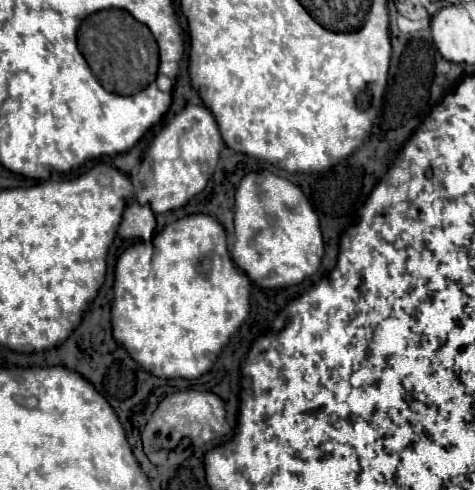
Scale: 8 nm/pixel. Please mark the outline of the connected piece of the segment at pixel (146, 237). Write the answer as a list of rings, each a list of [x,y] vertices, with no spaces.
[[[133,201],[123,213],[119,235],[127,239],[141,239],[149,243],[153,239],[153,231],[155,231],[153,211],[149,209],[149,205],[139,205],[137,201]]]

